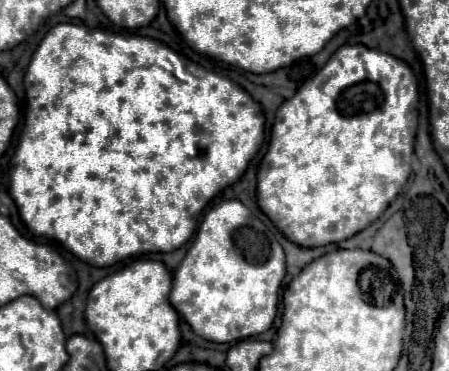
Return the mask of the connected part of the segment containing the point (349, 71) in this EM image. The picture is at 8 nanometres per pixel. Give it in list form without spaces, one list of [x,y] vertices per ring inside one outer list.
[[[364,45],[340,47],[328,59],[328,63],[311,78],[305,80],[296,91],[296,95],[292,99],[284,101],[276,111],[272,137],[270,137],[270,149],[258,167],[258,205],[260,205],[260,209],[270,217],[270,221],[290,241],[294,241],[300,247],[320,247],[320,245],[340,243],[344,239],[350,239],[352,235],[356,235],[358,231],[362,231],[370,223],[374,223],[386,211],[390,201],[398,195],[402,185],[408,181],[408,177],[412,173],[410,161],[412,161],[414,153],[416,123],[418,123],[418,87],[416,87],[416,79],[414,79],[414,73],[410,66],[388,53],[368,49]]]

